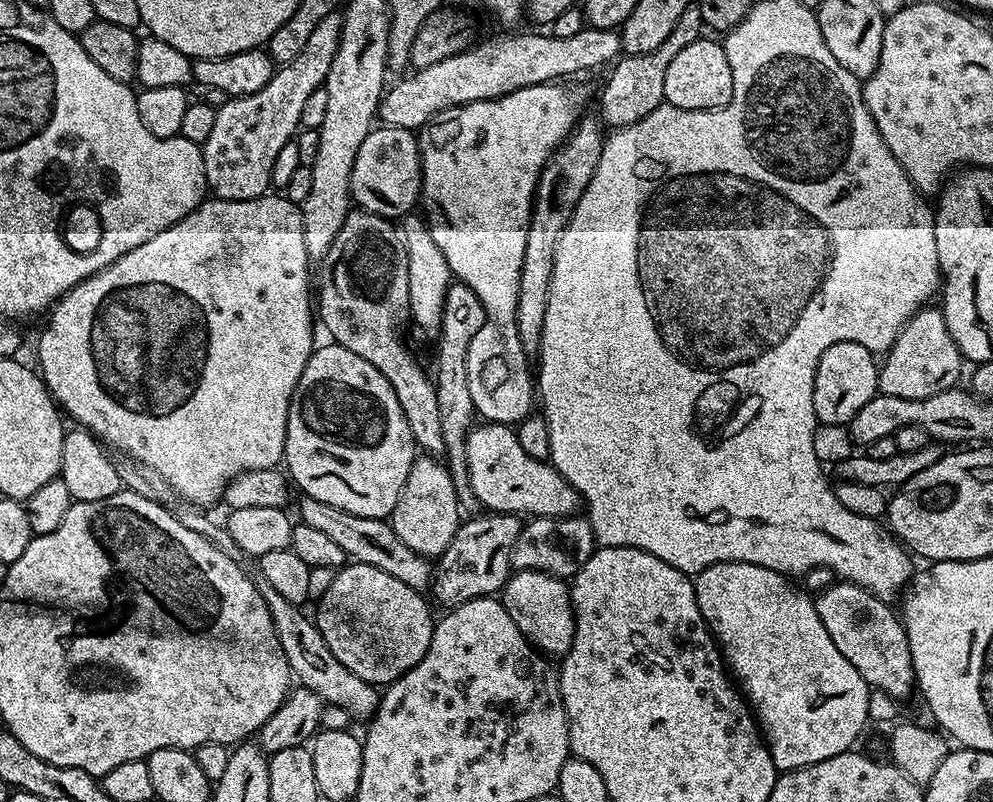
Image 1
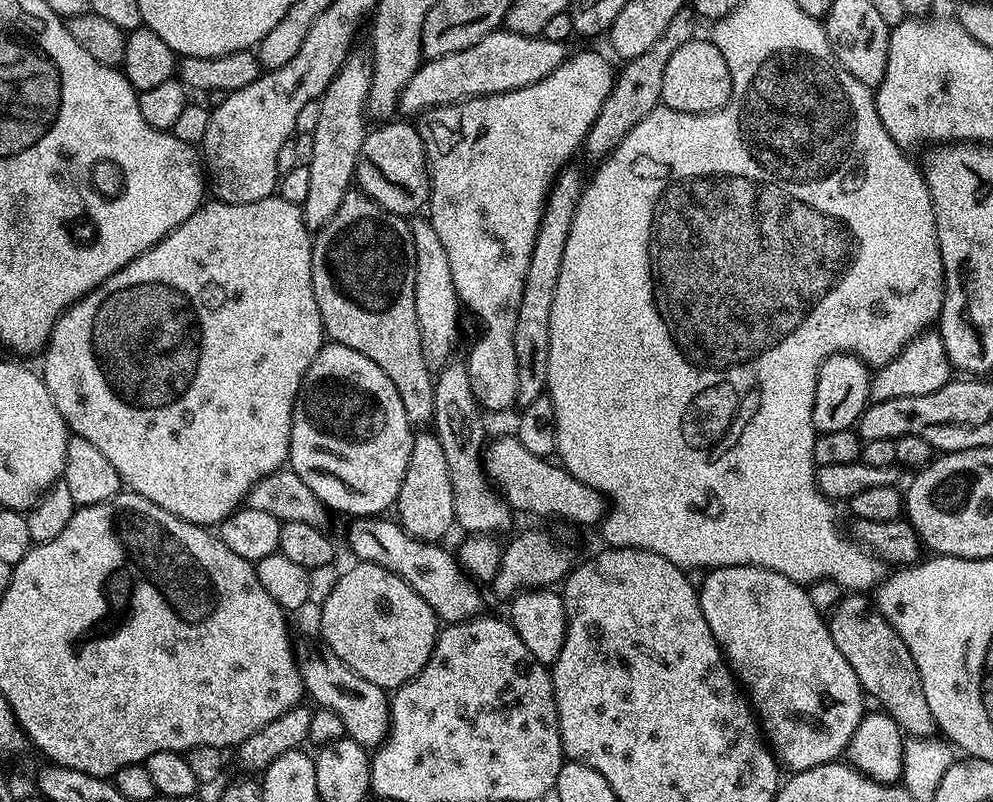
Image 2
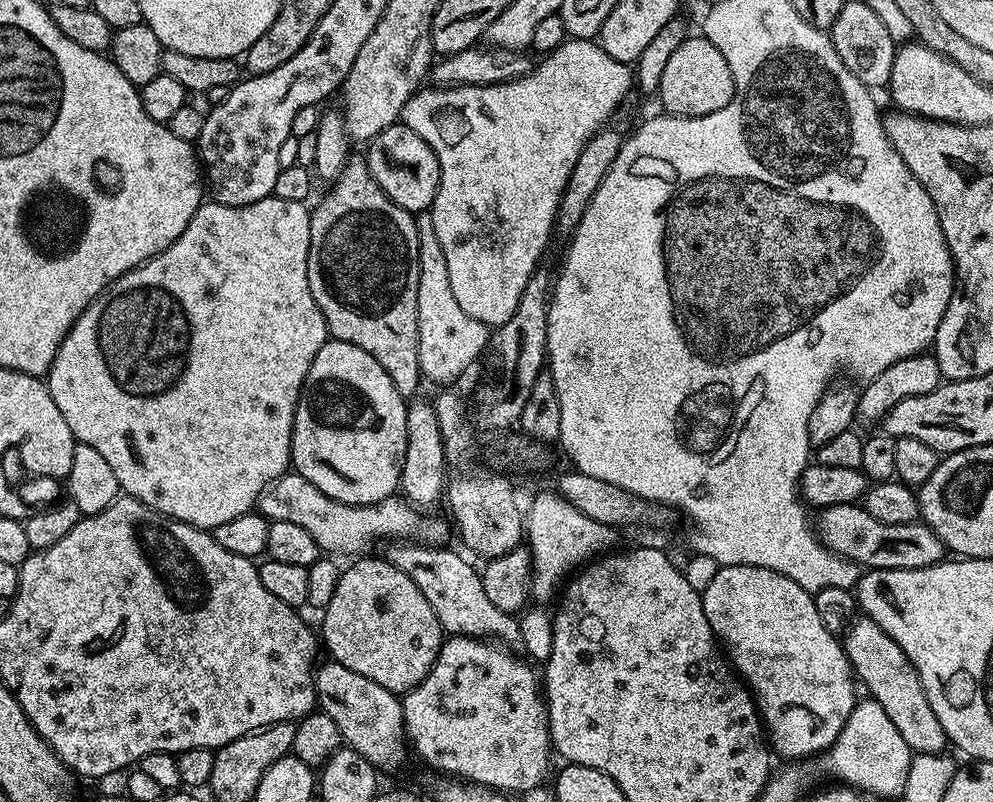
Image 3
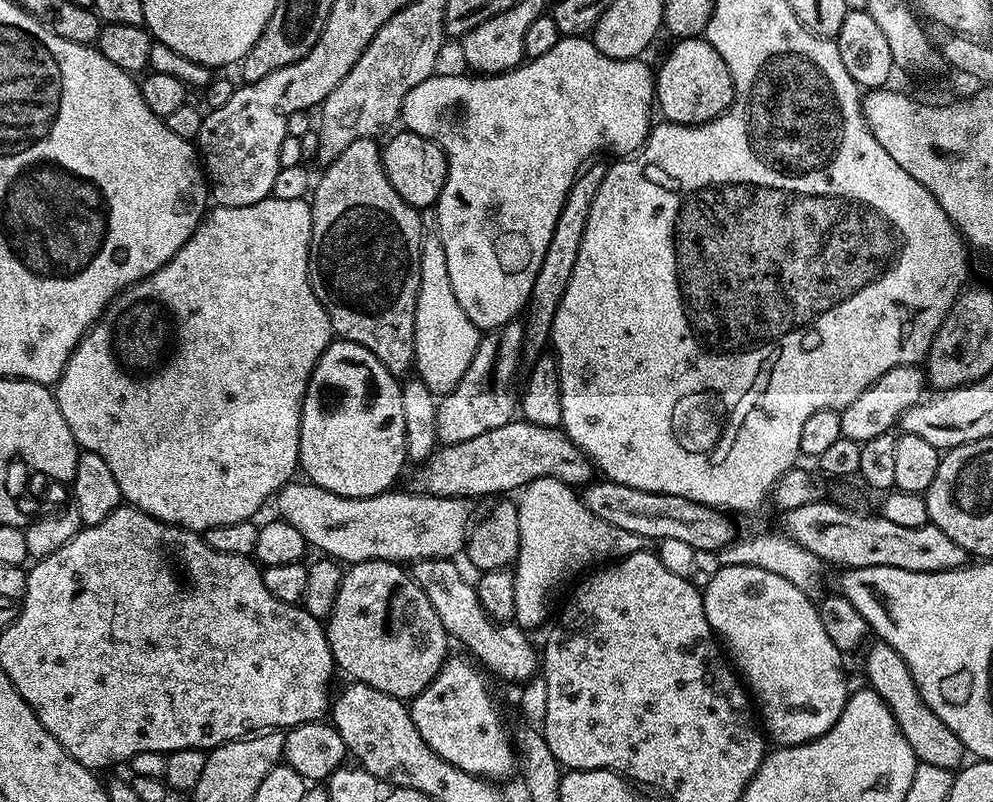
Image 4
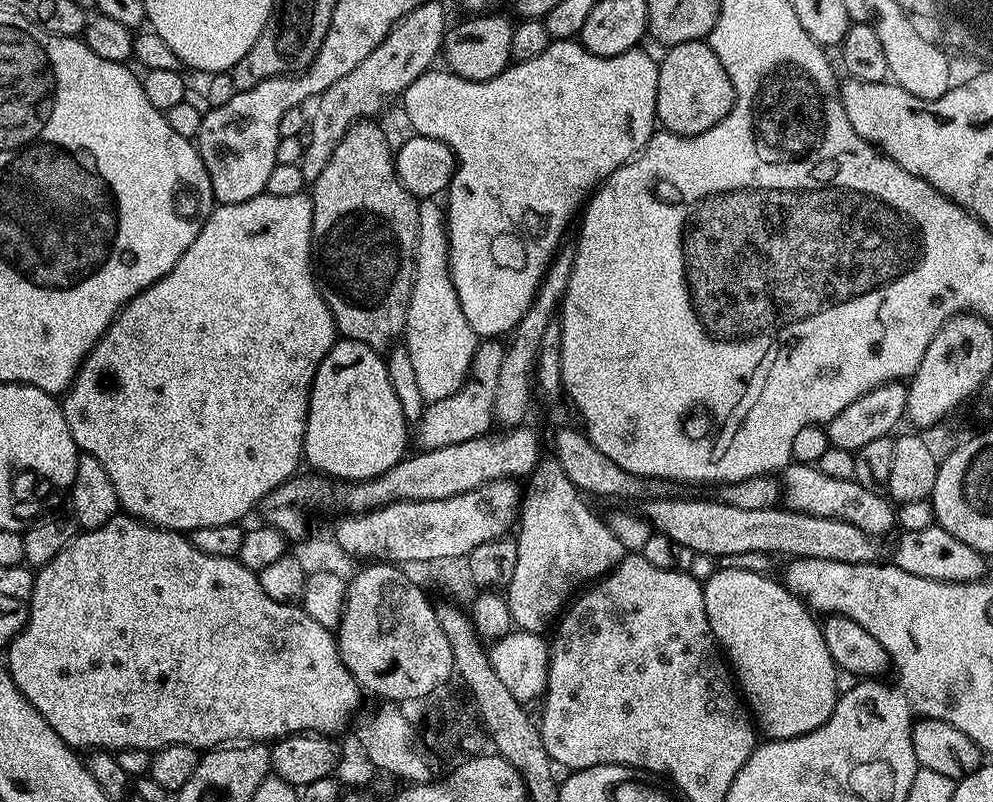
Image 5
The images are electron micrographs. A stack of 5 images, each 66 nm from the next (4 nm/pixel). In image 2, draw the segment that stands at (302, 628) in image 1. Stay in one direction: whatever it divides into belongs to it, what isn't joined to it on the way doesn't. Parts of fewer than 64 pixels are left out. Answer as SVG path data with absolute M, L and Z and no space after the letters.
M297 639L294 644L296 663L300 665L300 677L304 683L304 691L310 697L313 705L334 710L338 718L342 718L342 726L346 735L369 750L384 743L388 735L388 705L390 696L385 689L374 686L374 682L366 682L362 674L350 670L334 650L323 643L307 644Z

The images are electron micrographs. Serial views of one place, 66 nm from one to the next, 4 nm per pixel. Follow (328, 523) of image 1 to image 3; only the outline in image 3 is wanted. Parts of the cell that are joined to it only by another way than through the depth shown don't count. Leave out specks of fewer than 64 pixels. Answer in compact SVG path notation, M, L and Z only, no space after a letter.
M392 542L385 548L388 549L382 552L383 559L398 566L398 570L402 570L402 574L406 574L406 578L410 578L418 590L422 590L426 602L430 602L430 610L434 610L440 627L448 636L487 638L505 646L520 644L519 619L511 612L498 610L498 606L490 602L486 590L482 590L480 572L471 564L471 559L463 560L448 546Z

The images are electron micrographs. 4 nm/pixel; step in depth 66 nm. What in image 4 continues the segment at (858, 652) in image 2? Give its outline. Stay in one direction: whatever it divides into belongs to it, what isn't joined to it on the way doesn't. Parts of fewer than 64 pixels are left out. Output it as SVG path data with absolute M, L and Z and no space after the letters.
M873 643L867 652L864 668L868 672L876 672L872 676L870 687L888 703L893 718L902 730L902 738L910 742L910 750L914 750L917 761L949 770L959 769L966 760L964 743L960 741L958 734L954 734L954 730L950 730L950 726L946 726L946 722L942 722L942 718L938 718L938 714L934 714L934 710L926 706L924 699L916 691L916 683L912 681L906 662L889 644Z

